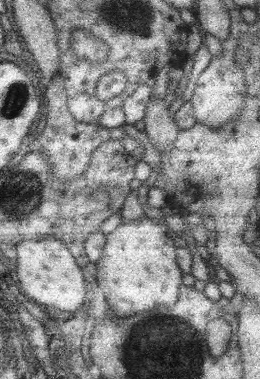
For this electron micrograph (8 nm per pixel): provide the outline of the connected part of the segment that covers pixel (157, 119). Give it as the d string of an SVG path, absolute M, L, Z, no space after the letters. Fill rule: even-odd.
M153 94L145 103L143 132L157 149L169 149L179 132L177 125L173 122L172 113L167 108L163 99L157 99Z

